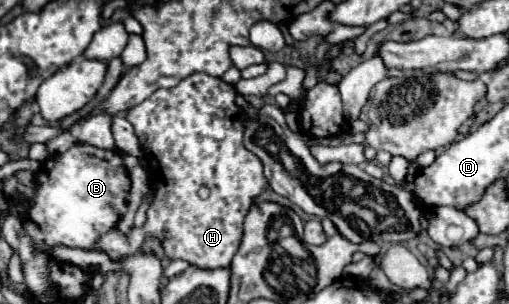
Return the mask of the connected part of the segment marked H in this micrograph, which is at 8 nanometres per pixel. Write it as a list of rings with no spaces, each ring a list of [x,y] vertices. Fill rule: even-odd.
[[[194,73],[176,87],[158,89],[126,113],[126,119],[136,129],[144,157],[148,149],[154,201],[144,227],[134,227],[130,233],[110,229],[94,247],[132,255],[140,251],[148,235],[154,235],[162,241],[170,259],[184,259],[202,269],[230,267],[242,241],[242,221],[254,199],[268,185],[262,173],[262,161],[242,145],[242,119],[246,115],[236,107],[234,99],[234,85],[212,75]],[[200,185],[210,189],[206,199],[198,195]]]

